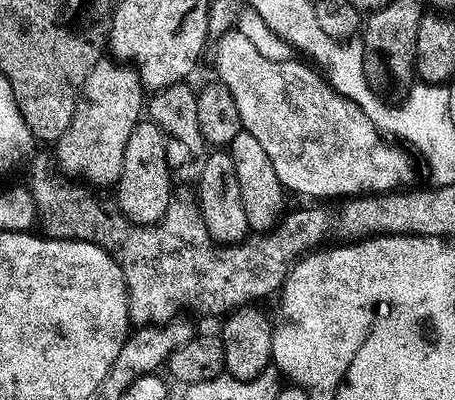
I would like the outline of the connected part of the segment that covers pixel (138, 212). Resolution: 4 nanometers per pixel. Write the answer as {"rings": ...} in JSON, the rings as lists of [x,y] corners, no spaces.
{"rings":[[[152,121],[137,122],[135,129],[131,129],[131,137],[127,137],[127,149],[123,153],[123,169],[119,181],[115,184],[115,192],[117,191],[117,203],[121,206],[118,207],[120,214],[132,223],[152,225],[159,222],[167,213],[167,205],[171,202],[171,195],[169,195],[171,159],[169,163],[169,155],[165,152],[165,143],[167,144],[167,136]]]}

